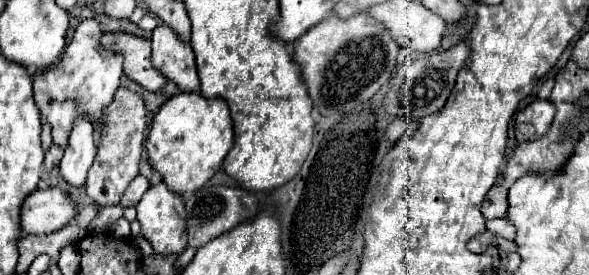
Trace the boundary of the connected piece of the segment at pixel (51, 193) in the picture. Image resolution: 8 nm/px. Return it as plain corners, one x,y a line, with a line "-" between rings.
36,189
20,207
20,229
24,235
54,233
74,221
78,207
60,189

